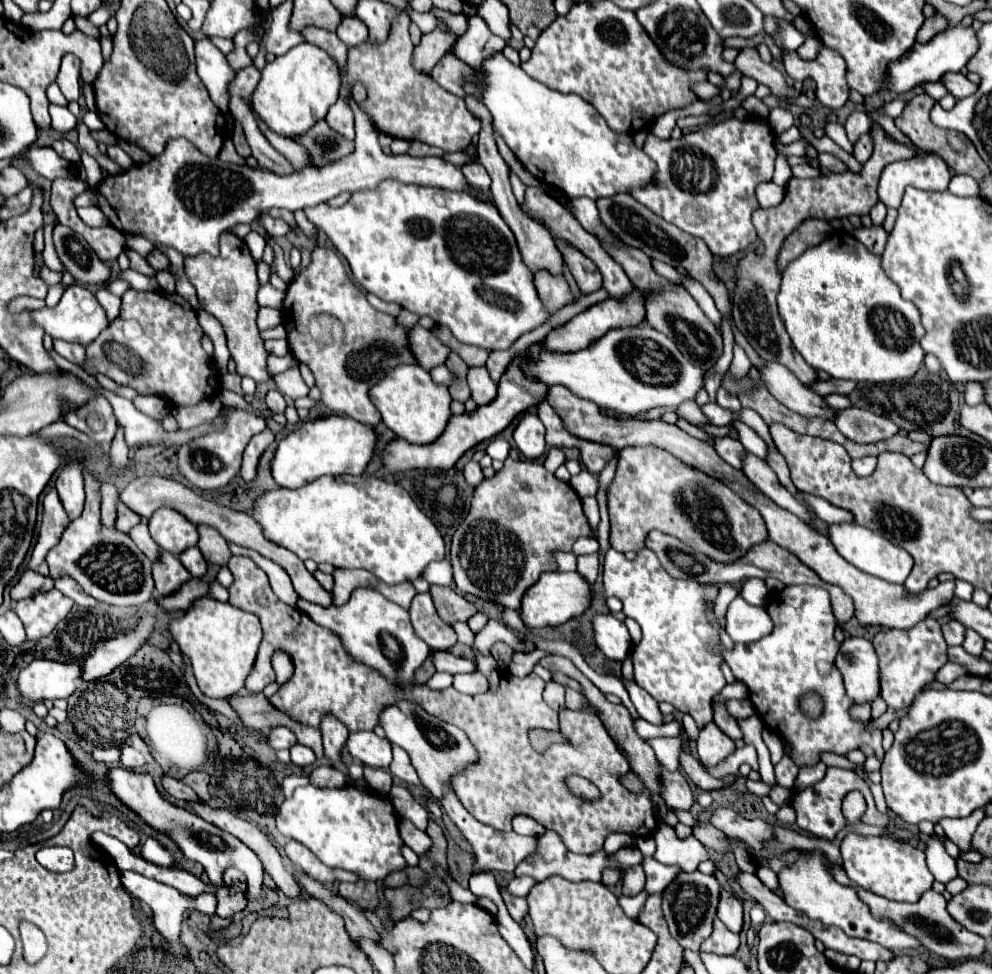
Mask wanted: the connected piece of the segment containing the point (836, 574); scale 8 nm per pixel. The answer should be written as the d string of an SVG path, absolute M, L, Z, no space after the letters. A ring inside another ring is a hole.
M726 483L726 485L732 491L736 491L740 497L744 497L744 501L748 501L756 509L760 509L760 515L764 517L766 527L768 527L770 541L774 541L774 543L790 549L792 553L796 553L796 557L804 565L808 565L812 571L816 571L820 575L820 579L838 585L844 593L848 593L852 597L854 607L856 607L856 619L862 625L878 625L878 627L888 627L888 629L910 629L916 623L920 623L922 619L926 619L932 611L940 609L942 605L946 605L952 599L954 587L950 583L940 583L936 589L924 589L920 593L910 593L904 585L888 583L888 581L882 581L878 577L872 577L872 575L858 571L848 561L844 561L844 557L840 557L836 553L836 549L828 537L814 531L808 523L800 521L800 517L788 513L786 509L780 509L776 503L772 503L764 495L752 495L736 483Z

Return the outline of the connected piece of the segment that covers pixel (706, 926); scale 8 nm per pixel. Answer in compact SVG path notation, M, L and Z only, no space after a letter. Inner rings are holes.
M680 871L674 877L670 887L666 889L666 893L670 893L670 933L682 947L698 951L702 941L706 941L712 935L712 923L714 923L714 917L716 917L718 901L720 901L720 891L722 891L722 885L716 879L716 875L706 875L706 873L700 873L700 871L692 871L692 873ZM684 885L694 885L696 891L692 891L690 895L682 893L680 889ZM706 891L708 891L708 895L704 895Z

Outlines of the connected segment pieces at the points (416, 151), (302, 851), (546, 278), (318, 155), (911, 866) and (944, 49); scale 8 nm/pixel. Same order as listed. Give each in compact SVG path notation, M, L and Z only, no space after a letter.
M412 141L412 147L410 147L408 153L414 155L414 157L430 157L430 155L434 155L434 157L444 157L444 155L446 155L446 151L440 151L438 147L426 145L426 143L422 143L422 141Z
M290 841L286 847L284 847L290 863L294 867L300 867L304 873L308 873L310 877L322 881L322 883L330 883L330 881L358 881L358 875L352 873L352 871L340 871L340 869L334 869L334 867L328 867L324 865L308 847L300 845L298 841Z
M538 269L534 273L534 279L536 279L538 293L540 293L544 305L548 305L548 309L558 311L560 307L564 307L572 301L572 293L570 293L570 287L568 287L564 275L552 275L546 269Z
M318 121L318 125L312 127L312 131L298 137L296 141L302 143L312 153L314 167L328 165L344 155L350 155L354 149L354 143L344 141L344 137L340 137L338 133L332 133L332 129L328 129L326 121Z
M848 833L840 845L840 853L842 853L842 867L850 877L850 881L880 897L886 897L892 901L916 903L924 891L932 889L934 877L926 867L924 851L920 851L918 847L912 847L910 843L898 841L894 837L884 837L884 835L866 837L860 833Z
M956 25L948 31L942 31L928 43L916 43L914 49L910 49L904 57L890 61L888 65L888 89L902 95L922 83L928 81L940 81L940 77L948 71L962 71L968 63L968 59L976 53L976 33L970 27Z

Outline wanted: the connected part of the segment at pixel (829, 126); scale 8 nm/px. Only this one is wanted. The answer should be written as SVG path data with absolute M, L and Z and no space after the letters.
M828 121L826 123L826 127L824 127L824 133L834 141L834 143L838 143L844 151L848 151L848 153L852 153L852 143L848 141L848 137L846 137L846 131L844 131L844 127L840 125L840 123L834 123L834 121Z

